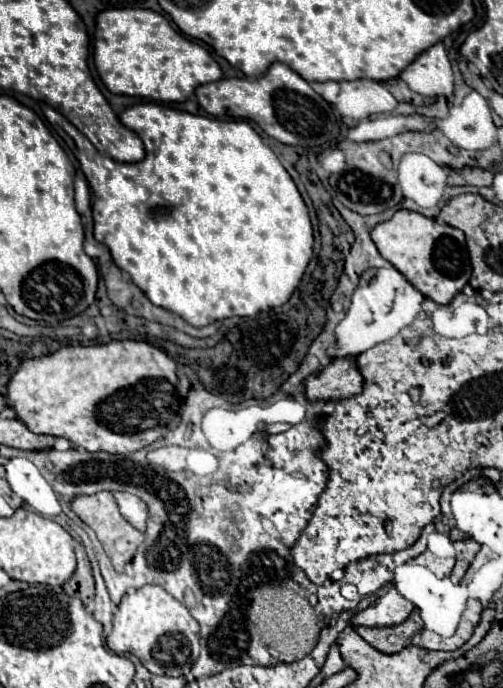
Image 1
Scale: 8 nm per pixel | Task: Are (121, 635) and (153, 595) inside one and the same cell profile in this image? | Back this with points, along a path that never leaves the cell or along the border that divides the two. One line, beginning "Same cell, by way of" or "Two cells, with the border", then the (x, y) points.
Same cell, by way of (149, 613)

